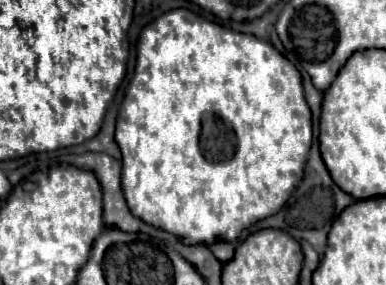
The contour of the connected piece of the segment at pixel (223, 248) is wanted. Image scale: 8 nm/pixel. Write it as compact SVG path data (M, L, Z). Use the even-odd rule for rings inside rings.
M219 241L219 243L213 243L209 249L213 249L213 255L215 255L221 263L227 263L227 261L233 257L235 245L233 245L233 243L227 243L227 241Z

